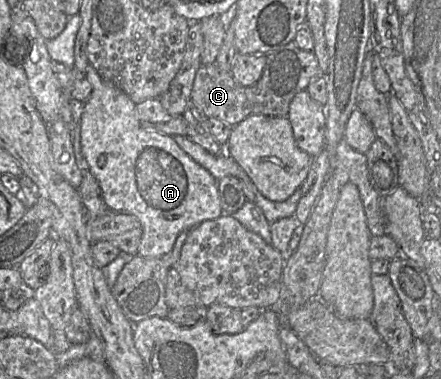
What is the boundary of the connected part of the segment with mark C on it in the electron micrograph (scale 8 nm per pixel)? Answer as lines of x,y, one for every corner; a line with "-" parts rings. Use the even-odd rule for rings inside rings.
295,41
281,46
266,55
261,78
252,86
241,86
231,71
221,69
216,62
202,64
198,69
191,93
191,102
208,117
214,117
234,127
250,115
285,117
294,96
322,72
313,51
300,49

